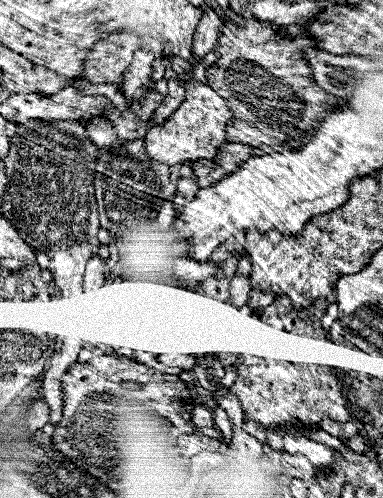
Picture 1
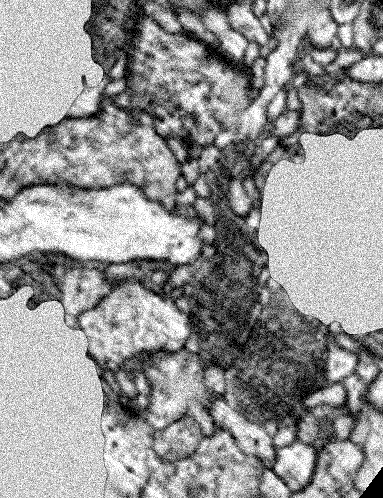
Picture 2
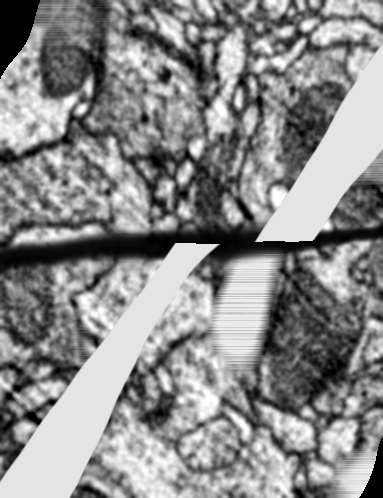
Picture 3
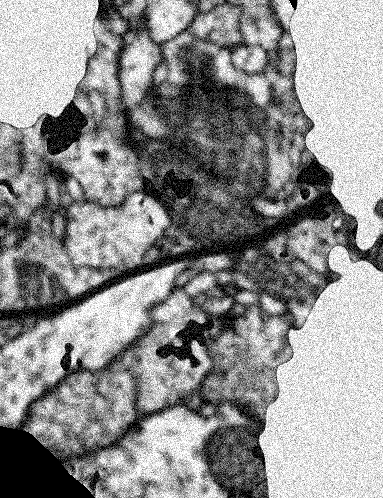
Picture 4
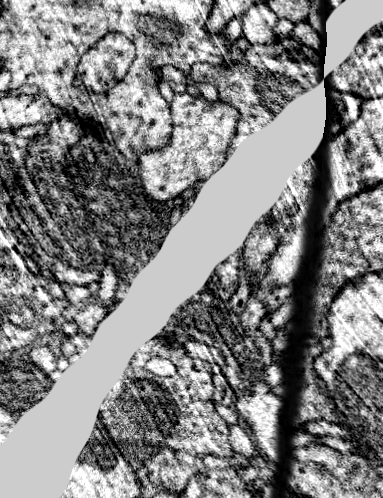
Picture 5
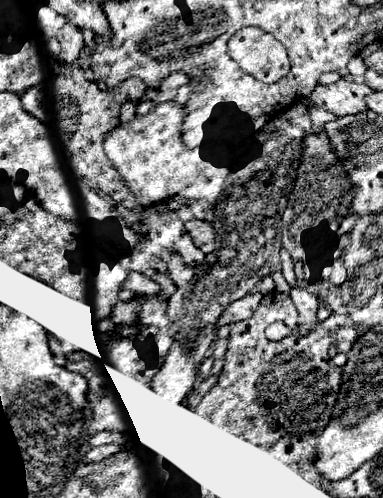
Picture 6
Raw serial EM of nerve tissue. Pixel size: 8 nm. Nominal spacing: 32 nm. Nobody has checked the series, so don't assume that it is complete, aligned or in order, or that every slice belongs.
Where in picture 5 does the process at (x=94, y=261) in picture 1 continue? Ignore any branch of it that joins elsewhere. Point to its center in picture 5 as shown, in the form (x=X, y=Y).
(x=94, y=312)

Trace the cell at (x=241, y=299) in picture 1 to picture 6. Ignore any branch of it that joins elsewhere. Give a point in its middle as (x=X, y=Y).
(x=124, y=314)

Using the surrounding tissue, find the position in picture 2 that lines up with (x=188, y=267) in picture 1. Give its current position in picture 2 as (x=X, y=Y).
(x=212, y=215)

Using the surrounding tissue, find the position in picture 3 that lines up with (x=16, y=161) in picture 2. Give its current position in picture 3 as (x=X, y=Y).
(x=6, y=200)

